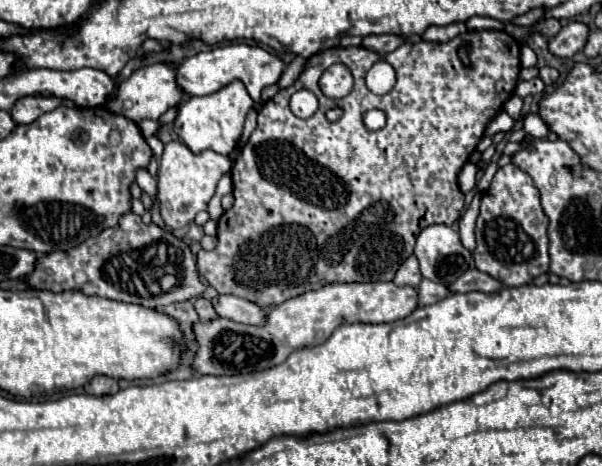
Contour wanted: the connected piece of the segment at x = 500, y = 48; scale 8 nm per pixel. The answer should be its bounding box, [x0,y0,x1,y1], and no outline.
[197,30,521,308]

